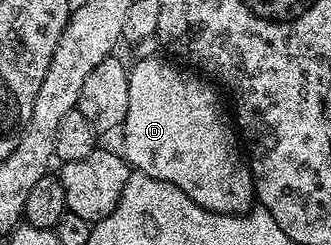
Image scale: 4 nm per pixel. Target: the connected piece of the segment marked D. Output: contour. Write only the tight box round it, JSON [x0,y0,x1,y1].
[121,59,255,214]

